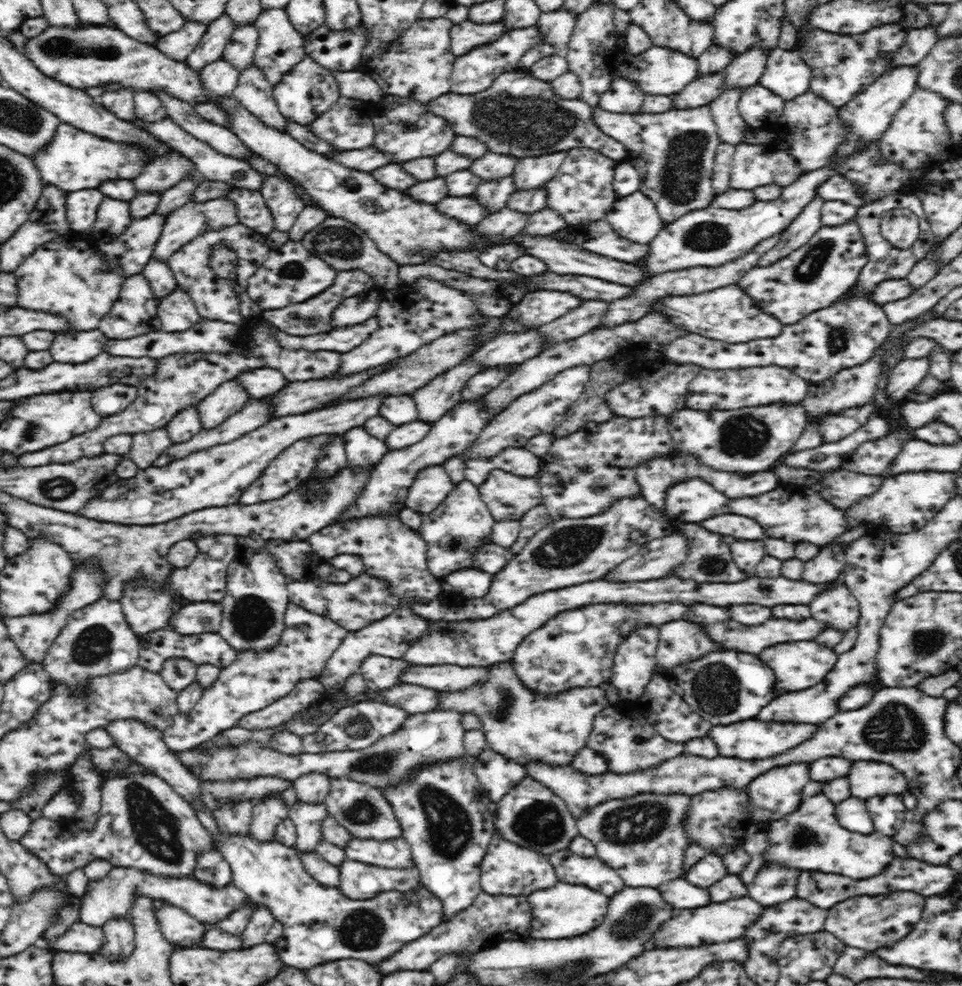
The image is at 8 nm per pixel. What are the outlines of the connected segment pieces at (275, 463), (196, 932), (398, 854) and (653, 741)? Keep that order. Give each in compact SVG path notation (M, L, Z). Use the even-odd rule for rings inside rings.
M322 434L302 438L288 446L288 448L285 448L268 464L264 472L260 474L260 478L256 478L256 480L244 490L242 496L238 498L238 503L241 505L258 504L259 502L276 500L276 498L282 498L282 496L288 494L290 490L299 486L311 475L312 469L316 466L319 456L323 453L323 448L329 447L334 437L335 435Z
M162 903L156 910L158 926L168 942L181 948L202 948L204 923L177 906Z
M403 836L386 841L351 838L345 853L350 860L386 869L410 869L415 866L410 844Z
M610 710L596 714L587 747L601 754L607 762L607 770L616 774L630 774L646 768L660 766L662 762L684 754L684 744L672 742L656 732L651 725L630 723L623 717L617 717Z

